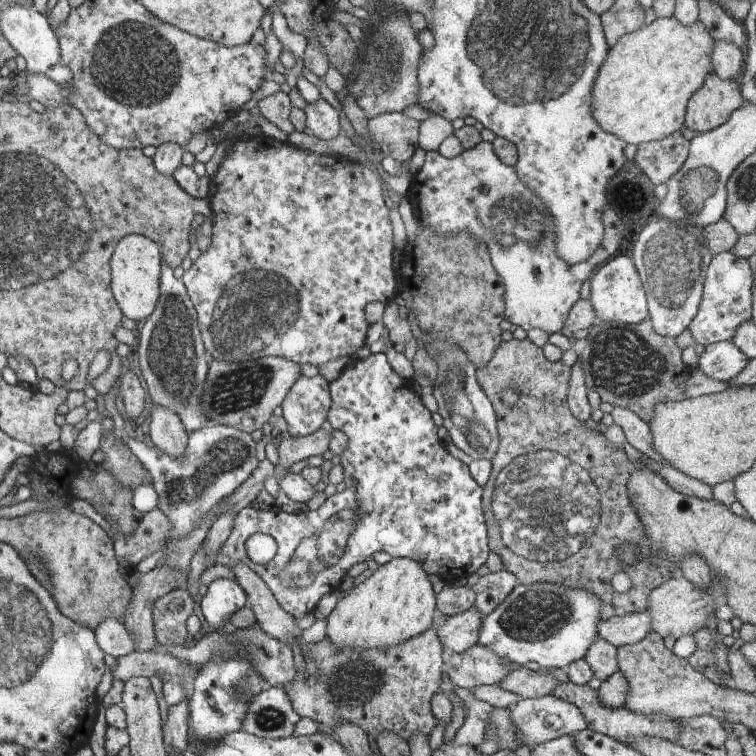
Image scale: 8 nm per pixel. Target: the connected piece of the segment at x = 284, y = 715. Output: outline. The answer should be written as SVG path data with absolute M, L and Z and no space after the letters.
M268 686L248 705L242 730L265 739L283 739L292 736L300 719L286 690Z

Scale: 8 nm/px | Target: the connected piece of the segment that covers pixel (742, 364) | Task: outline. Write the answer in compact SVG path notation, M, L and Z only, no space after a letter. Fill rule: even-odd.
M718 341L705 346L698 368L711 379L728 384L747 368L749 362L749 356L735 342Z

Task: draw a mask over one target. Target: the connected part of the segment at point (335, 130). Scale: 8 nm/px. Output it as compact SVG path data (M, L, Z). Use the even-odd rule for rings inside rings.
M321 97L317 102L307 104L303 112L306 118L305 134L320 140L332 140L340 134L342 122L339 113L326 99Z

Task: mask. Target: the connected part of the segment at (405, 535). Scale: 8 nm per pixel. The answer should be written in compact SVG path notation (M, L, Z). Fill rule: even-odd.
M372 353L365 360L358 360L348 364L348 366L342 370L340 377L332 382L331 392L334 405L327 414L326 423L330 429L342 431L348 440L341 452L342 458L340 465L343 468L343 484L339 492L328 498L317 510L310 510L297 515L283 512L276 506L271 509L257 509L252 506L243 507L240 512L235 514L231 533L227 536L226 542L221 546L218 564L224 564L230 569L236 563L244 563L246 566L249 566L270 586L273 595L282 605L282 608L295 618L314 612L316 602L318 602L322 596L326 596L326 594L330 594L330 592L336 590L342 577L348 574L354 564L368 560L374 552L384 551L388 552L392 557L415 560L422 564L423 569L428 571L428 574L437 574L438 576L442 576L442 578L446 578L446 576L458 578L458 576L462 576L462 570L464 570L464 576L474 574L474 572L488 560L488 557L490 557L490 552L488 552L489 540L486 540L486 522L484 522L484 512L482 512L482 506L480 505L482 500L482 488L480 488L479 484L476 484L475 479L472 478L471 472L468 472L468 466L462 464L462 461L452 458L452 456L446 452L446 448L440 444L438 428L436 428L436 424L432 422L430 410L428 410L428 408L420 402L420 398L408 388L406 380L400 378L400 376L394 372L385 354L382 353ZM256 533L270 535L277 542L277 553L274 555L274 558L265 565L252 562L245 549L246 541Z

